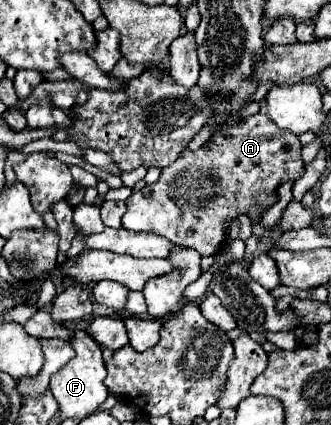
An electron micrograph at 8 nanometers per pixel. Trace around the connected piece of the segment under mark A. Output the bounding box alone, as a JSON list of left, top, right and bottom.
[123,114,315,258]

